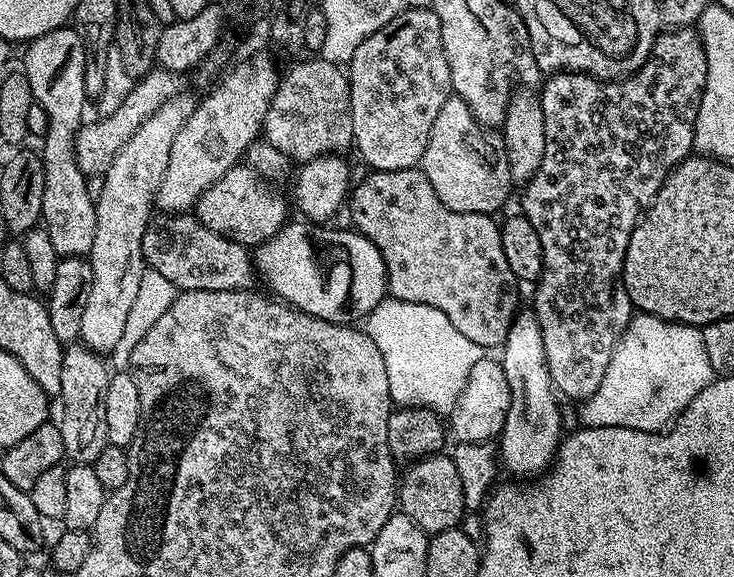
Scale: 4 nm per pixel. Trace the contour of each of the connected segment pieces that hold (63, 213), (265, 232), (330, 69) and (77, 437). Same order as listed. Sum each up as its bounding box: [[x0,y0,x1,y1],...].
[[22,26,96,257],[194,166,290,246],[262,58,353,162],[58,346,111,464]]

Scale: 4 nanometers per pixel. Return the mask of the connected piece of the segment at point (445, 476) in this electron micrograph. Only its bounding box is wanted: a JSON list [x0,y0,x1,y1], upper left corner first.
[398,455,466,534]

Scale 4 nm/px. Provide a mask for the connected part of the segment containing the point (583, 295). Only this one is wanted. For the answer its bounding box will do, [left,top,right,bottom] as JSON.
[522,26,706,402]

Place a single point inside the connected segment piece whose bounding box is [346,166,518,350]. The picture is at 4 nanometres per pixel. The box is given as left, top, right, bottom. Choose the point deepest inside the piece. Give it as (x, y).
(454, 261)

